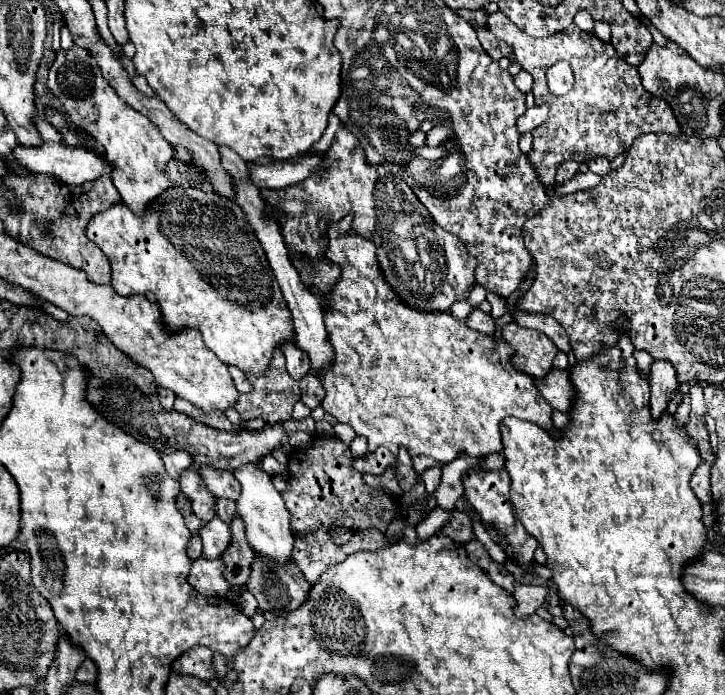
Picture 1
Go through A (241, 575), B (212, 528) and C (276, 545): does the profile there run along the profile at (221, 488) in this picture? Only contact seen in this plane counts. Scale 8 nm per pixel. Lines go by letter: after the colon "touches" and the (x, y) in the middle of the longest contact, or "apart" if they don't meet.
A: apart
B: apart
C: touches (238, 483)

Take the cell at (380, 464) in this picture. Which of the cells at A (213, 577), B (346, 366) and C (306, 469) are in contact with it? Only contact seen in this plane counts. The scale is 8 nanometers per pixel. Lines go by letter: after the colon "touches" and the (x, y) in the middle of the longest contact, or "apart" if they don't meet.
A: apart
B: touches (384, 447)
C: touches (356, 469)

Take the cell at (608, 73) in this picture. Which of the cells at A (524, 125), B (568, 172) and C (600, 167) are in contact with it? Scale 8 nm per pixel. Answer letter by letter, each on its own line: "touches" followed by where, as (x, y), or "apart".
A: touches (546, 116)
B: touches (560, 166)
C: touches (598, 156)

